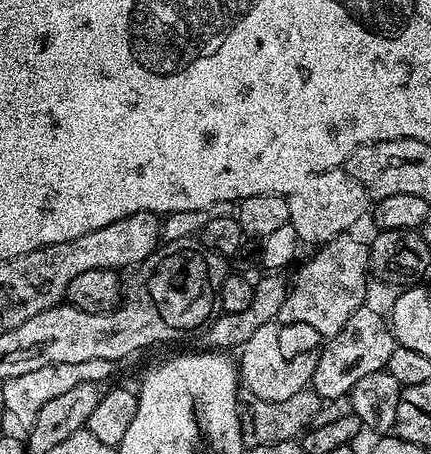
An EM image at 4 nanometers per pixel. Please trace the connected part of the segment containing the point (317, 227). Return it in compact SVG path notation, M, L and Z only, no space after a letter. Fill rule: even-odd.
M343 169L320 171L317 175L312 175L307 182L301 184L301 188L294 195L288 196L288 200L289 223L302 244L329 243L352 232L352 227L367 215L367 196L363 185L359 185L359 181L355 181L355 177L351 177Z

